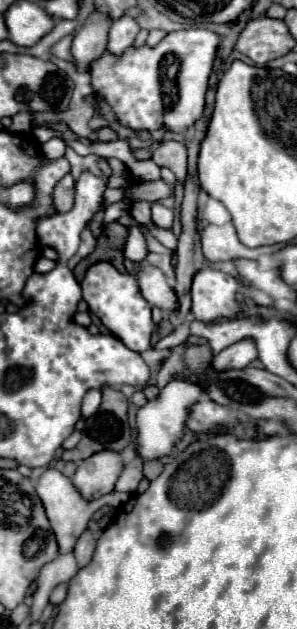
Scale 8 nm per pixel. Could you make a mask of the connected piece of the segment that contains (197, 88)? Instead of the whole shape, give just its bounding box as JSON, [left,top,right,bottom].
[90,28,220,132]

